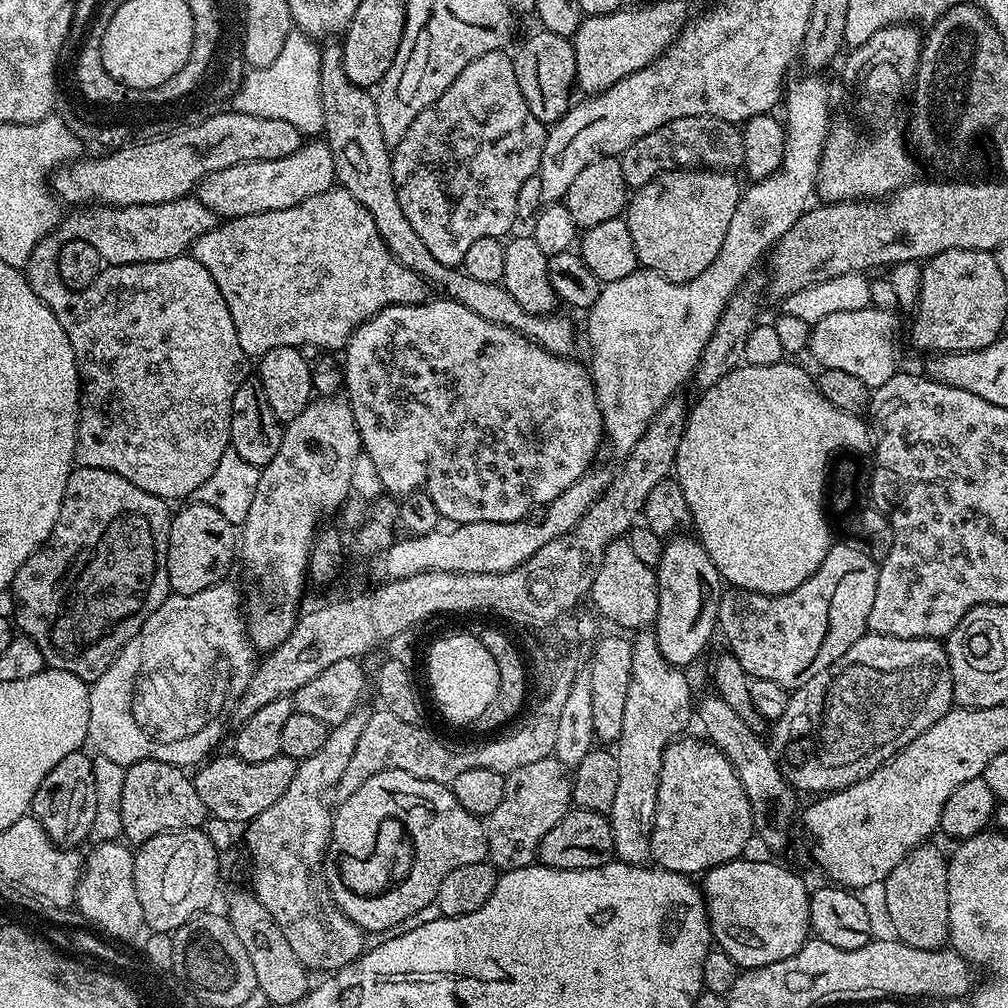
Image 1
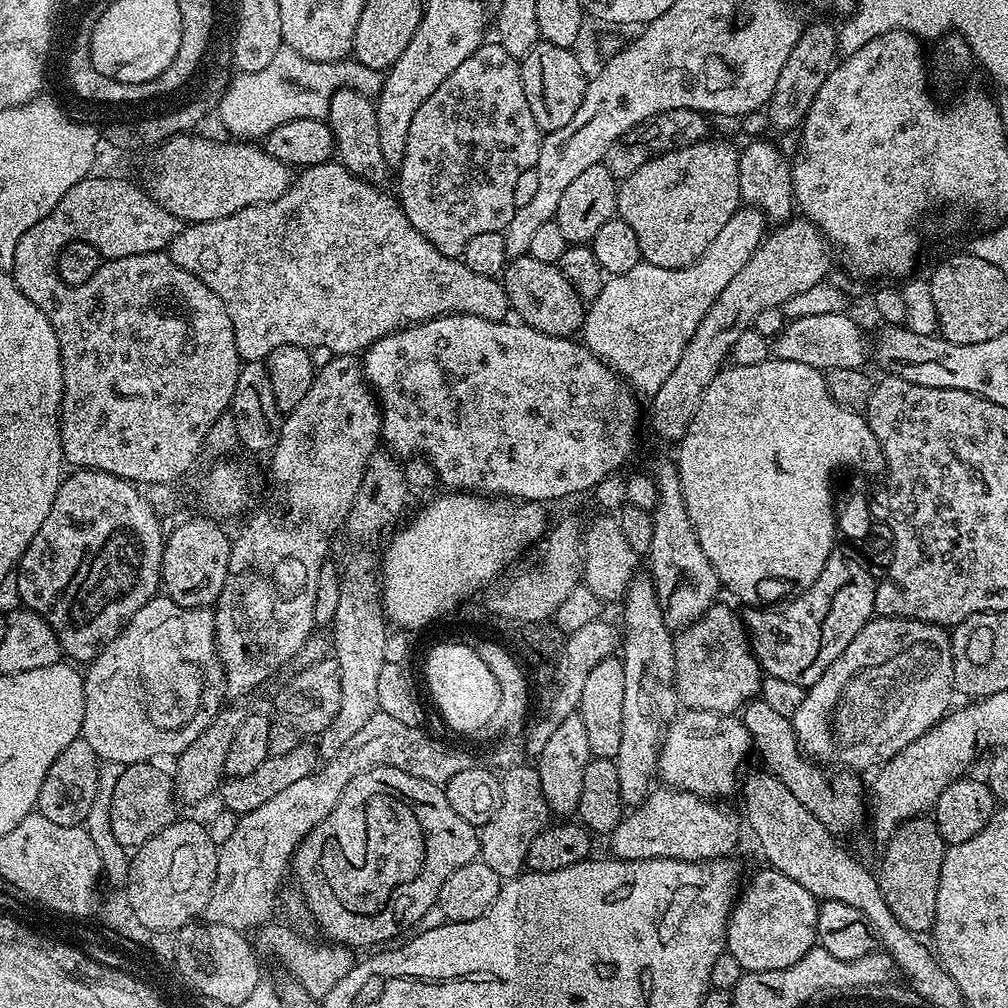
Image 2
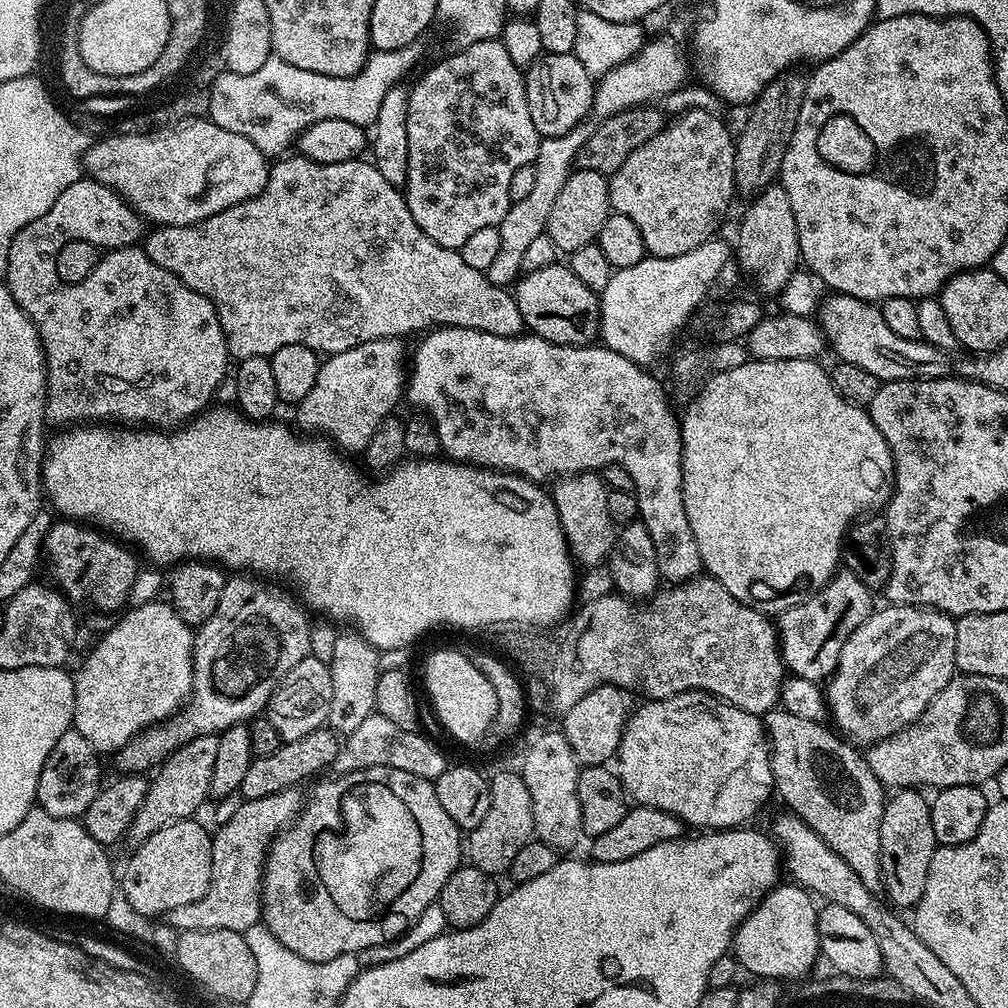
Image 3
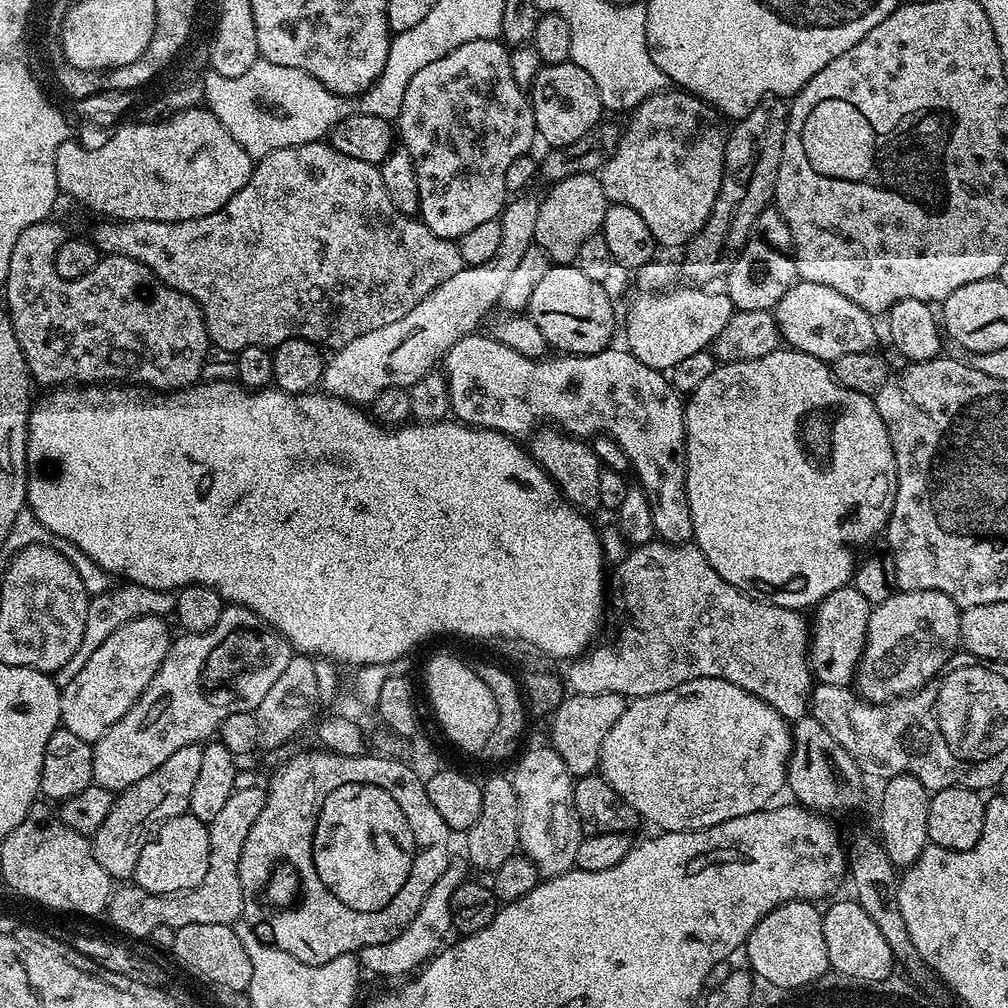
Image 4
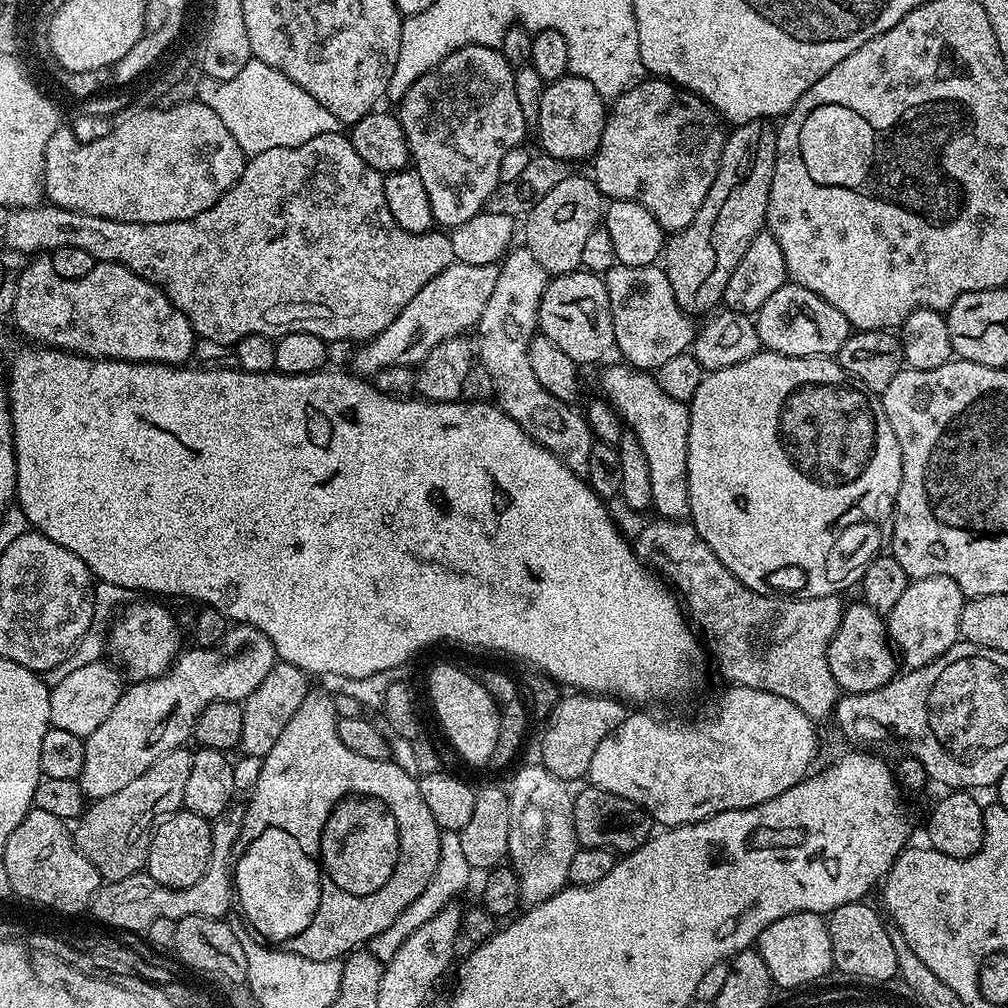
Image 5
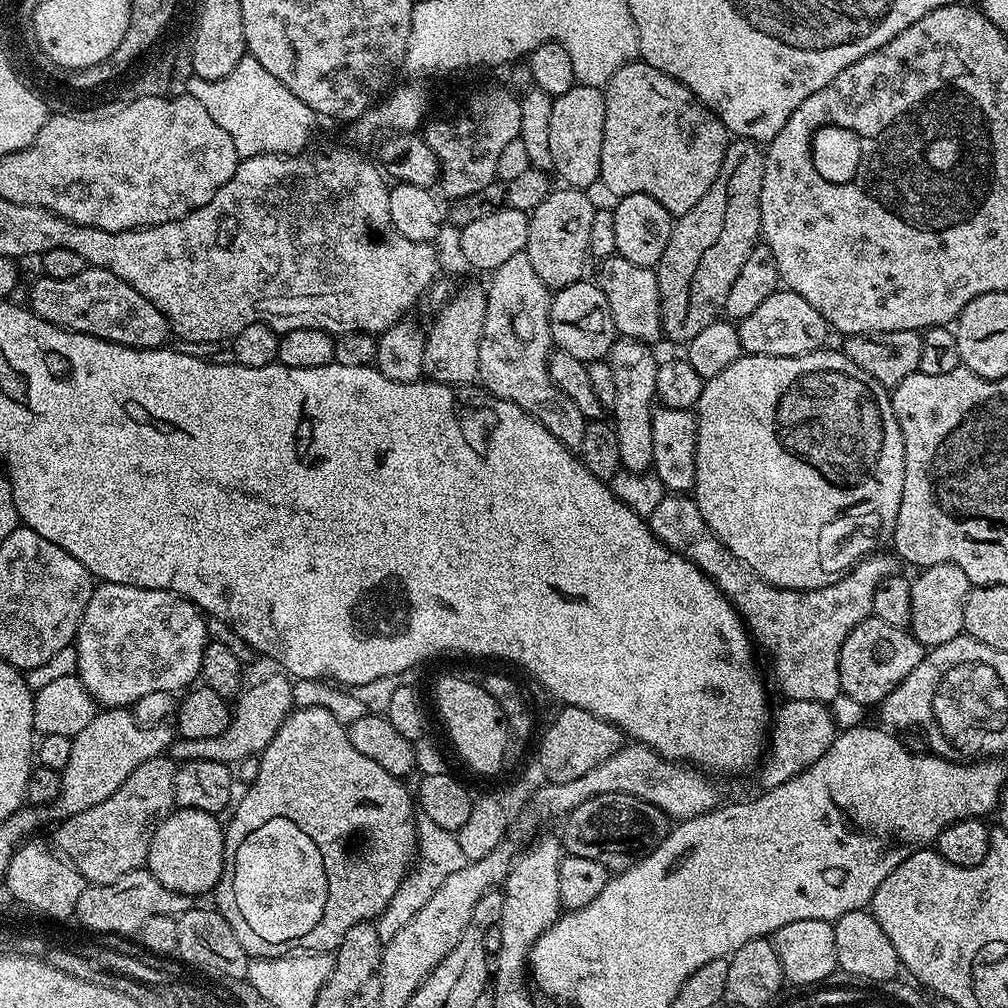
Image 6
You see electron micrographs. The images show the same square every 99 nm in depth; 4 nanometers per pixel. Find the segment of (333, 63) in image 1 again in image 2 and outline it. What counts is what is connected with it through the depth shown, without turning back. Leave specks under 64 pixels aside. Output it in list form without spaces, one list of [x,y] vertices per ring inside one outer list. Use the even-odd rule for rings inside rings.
[[[339,88],[330,98],[326,119],[336,139],[335,155],[339,163],[369,184],[383,185],[390,169],[386,158],[382,158],[382,145],[378,142],[378,118],[373,97],[364,96],[353,88]]]

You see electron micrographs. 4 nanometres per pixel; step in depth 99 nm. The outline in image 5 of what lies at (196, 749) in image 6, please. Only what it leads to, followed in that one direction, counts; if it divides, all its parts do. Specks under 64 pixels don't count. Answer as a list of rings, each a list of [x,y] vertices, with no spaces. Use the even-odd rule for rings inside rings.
[[[277,662],[270,670],[270,674],[262,680],[262,686],[254,690],[247,700],[243,701],[242,707],[242,738],[240,739],[239,751],[244,756],[262,758],[272,749],[274,742],[278,742],[278,734],[286,730],[286,722],[294,718],[294,710],[302,706],[302,698],[310,691],[309,673],[304,672],[298,666]]]

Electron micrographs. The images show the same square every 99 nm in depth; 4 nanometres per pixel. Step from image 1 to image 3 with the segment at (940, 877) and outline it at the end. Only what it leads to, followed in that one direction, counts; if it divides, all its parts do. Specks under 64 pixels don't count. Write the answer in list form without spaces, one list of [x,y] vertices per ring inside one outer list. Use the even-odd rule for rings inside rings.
[[[899,789],[886,801],[879,826],[879,844],[882,854],[883,889],[887,899],[899,909],[915,907],[926,886],[930,861],[938,847],[930,819],[931,803],[917,789]]]

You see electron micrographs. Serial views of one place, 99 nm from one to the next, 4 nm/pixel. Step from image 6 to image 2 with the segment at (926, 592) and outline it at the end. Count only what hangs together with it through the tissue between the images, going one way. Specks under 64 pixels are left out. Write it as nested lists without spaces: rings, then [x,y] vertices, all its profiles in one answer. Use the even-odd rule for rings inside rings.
[[[876,616],[868,620],[842,650],[842,654],[805,691],[802,706],[791,716],[792,729],[805,756],[817,762],[835,762],[844,770],[875,769],[914,738],[926,734],[953,707],[952,641],[938,624],[907,620],[901,616]]]

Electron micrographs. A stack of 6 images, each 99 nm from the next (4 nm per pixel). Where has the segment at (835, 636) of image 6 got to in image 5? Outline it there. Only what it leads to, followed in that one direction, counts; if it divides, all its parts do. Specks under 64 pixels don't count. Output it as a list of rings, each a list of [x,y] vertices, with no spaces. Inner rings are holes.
[[[656,518],[653,519],[653,521],[653,524],[652,521],[645,523],[642,534],[638,534],[634,537],[634,551],[636,557],[643,560],[649,569],[659,573],[659,575],[678,593],[679,599],[682,601],[683,607],[686,609],[691,623],[698,629],[699,635],[706,645],[707,651],[708,648],[712,651],[712,656],[716,659],[716,664],[720,667],[721,674],[728,679],[728,682],[742,688],[766,690],[770,694],[778,694],[778,698],[786,698],[786,702],[794,702],[794,706],[798,706],[798,710],[805,712],[805,714],[814,721],[823,721],[823,716],[831,717],[836,707],[838,689],[834,682],[834,674],[830,674],[828,647],[844,617],[844,609],[846,607],[845,601],[840,601],[841,597],[839,595],[803,600],[797,596],[763,596],[762,594],[758,594],[754,590],[742,586],[742,582],[738,582],[738,578],[734,578],[734,574],[730,574],[730,570],[726,570],[726,566],[722,566],[722,562],[718,562],[718,554],[714,554],[714,550],[710,550],[710,546],[706,546],[706,542],[698,534],[696,527],[687,519],[666,520],[663,518]]]

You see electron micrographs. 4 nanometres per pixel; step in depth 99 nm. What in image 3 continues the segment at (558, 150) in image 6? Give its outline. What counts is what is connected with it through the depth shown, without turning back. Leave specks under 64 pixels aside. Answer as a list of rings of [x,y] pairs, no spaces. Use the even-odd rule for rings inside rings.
[[[544,52],[526,69],[524,85],[530,106],[530,118],[534,118],[534,126],[539,130],[541,137],[565,136],[570,130],[581,127],[585,123],[584,119],[592,112],[594,77],[586,70],[586,66],[582,66],[580,59],[571,52],[566,54]]]

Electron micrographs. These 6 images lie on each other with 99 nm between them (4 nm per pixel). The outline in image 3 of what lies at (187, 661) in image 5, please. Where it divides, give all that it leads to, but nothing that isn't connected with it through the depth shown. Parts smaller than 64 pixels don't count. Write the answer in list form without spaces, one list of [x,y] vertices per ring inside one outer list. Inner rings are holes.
[[[232,574],[225,579],[222,598],[218,598],[214,614],[210,614],[205,624],[199,625],[192,642],[192,695],[176,715],[145,728],[129,744],[120,748],[118,759],[121,773],[147,773],[147,768],[155,769],[188,741],[199,736],[215,736],[230,726],[259,717],[267,709],[268,699],[278,682],[282,682],[282,678],[286,678],[286,674],[290,674],[290,670],[294,670],[294,666],[309,655],[312,630],[305,605],[299,599],[291,600],[284,592],[267,588],[260,580],[263,579],[252,574]]]

